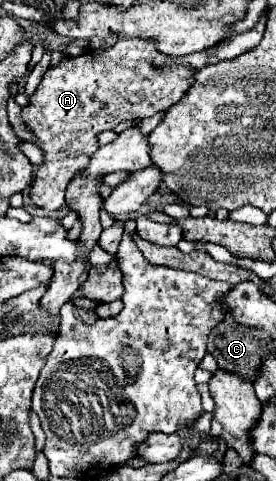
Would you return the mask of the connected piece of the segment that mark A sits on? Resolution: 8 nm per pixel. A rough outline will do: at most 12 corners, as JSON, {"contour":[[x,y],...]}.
{"contour":[[153,40],[63,56],[21,110],[57,210],[97,134],[171,108],[197,68]]}

